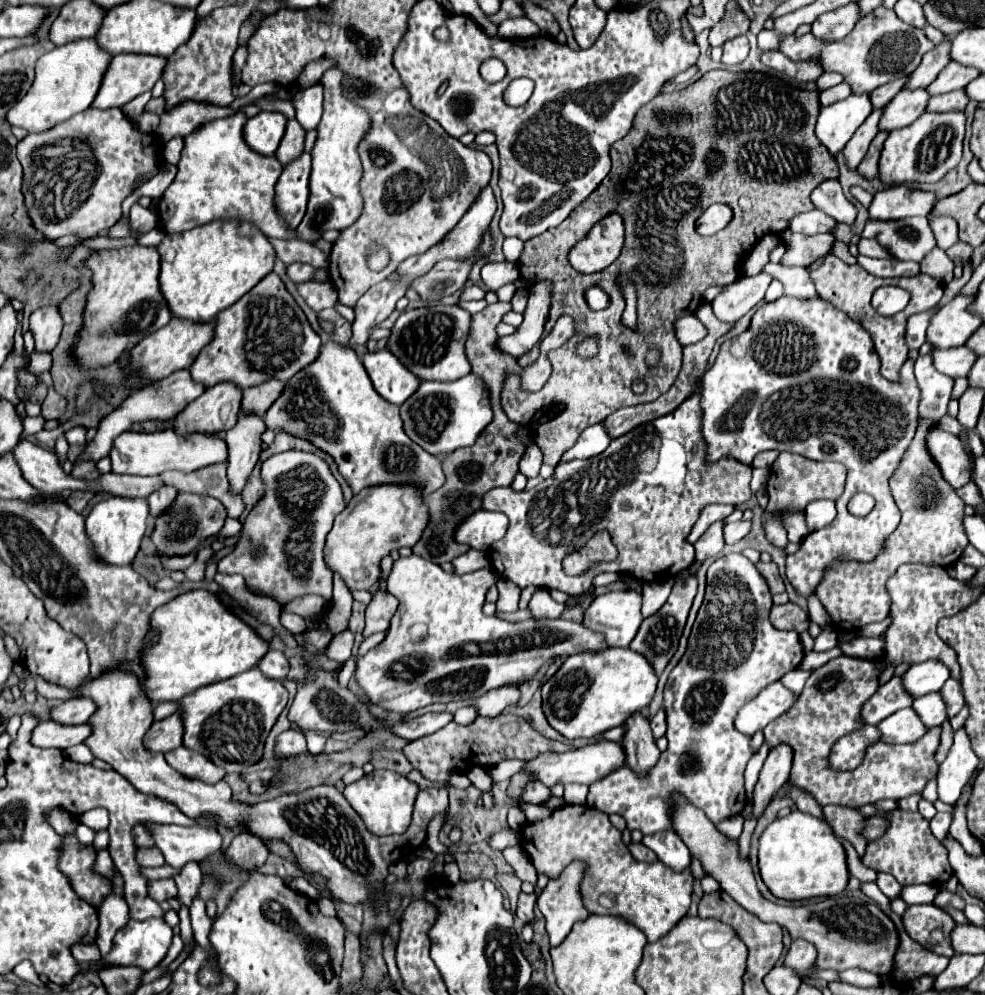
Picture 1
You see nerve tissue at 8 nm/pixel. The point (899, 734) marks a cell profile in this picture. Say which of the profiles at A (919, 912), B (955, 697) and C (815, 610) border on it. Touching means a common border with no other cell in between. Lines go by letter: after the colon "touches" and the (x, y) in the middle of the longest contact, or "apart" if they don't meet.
A: apart
B: apart
C: apart

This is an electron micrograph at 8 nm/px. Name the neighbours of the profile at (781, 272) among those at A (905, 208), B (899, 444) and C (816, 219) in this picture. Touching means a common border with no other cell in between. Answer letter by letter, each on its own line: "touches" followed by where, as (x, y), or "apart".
A: apart
B: touches (799, 296)
C: apart

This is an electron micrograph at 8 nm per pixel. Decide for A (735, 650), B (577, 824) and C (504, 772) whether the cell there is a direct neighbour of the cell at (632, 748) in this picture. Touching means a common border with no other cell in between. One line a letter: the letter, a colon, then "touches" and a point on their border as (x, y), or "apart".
A: touches (644, 772)
B: apart
C: apart

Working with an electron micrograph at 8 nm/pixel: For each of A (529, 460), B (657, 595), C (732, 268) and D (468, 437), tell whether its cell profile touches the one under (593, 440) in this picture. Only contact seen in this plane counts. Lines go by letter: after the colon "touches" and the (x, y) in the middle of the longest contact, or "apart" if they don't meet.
A: apart
B: apart
C: touches (578, 438)
D: apart

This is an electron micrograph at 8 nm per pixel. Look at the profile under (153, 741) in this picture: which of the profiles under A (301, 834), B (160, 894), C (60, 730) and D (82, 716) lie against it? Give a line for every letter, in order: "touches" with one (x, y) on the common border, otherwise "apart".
A: touches (144, 742)
B: apart
C: apart
D: apart

